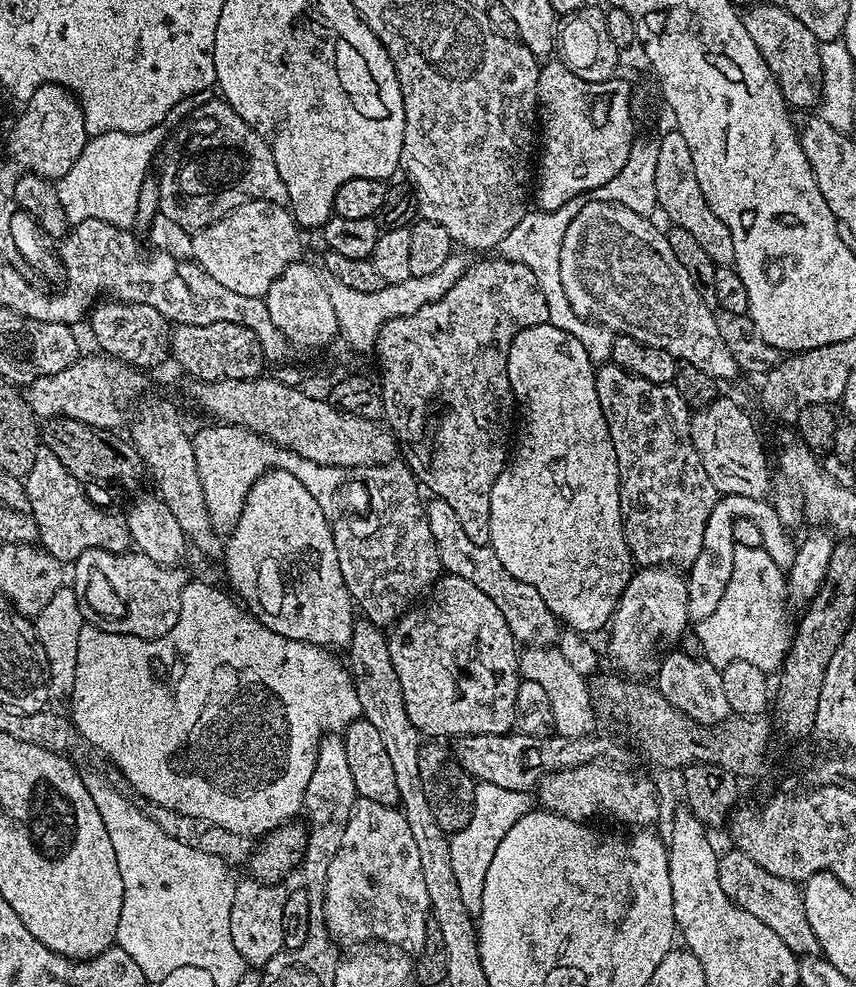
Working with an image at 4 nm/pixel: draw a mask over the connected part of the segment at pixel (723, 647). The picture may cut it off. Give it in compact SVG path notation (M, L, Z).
M735 546L730 552L730 567L722 602L710 618L695 625L696 636L704 647L703 655L711 664L723 666L741 660L772 674L788 655L789 633L784 633L784 604L786 605L786 572L770 558L762 547Z

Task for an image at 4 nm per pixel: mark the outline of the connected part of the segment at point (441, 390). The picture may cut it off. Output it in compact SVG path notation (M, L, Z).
M503 258L495 259L480 260L477 264L476 261L469 263L468 269L462 274L462 278L458 278L458 282L454 282L454 286L450 286L450 290L446 290L446 294L442 298L438 298L438 302L422 306L422 310L418 310L409 316L394 318L390 322L386 322L376 336L374 345L374 356L380 359L378 384L382 389L384 398L383 419L392 435L402 445L403 463L412 469L417 481L425 489L428 487L432 491L431 495L435 499L448 503L454 509L454 514L458 514L458 522L462 522L462 530L466 530L470 542L487 545L491 545L492 542L490 538L490 490L494 490L494 482L498 478L498 474L510 459L508 435L512 432L512 412L514 416L514 397L508 377L510 342L514 342L514 338L522 330L526 330L530 326L549 323L550 320L550 298L542 290L538 278L534 278L534 270L530 270L530 266L526 266L522 262Z

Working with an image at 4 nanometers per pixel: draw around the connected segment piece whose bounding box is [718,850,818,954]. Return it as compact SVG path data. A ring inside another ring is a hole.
M731 851L720 856L718 866L718 882L722 882L726 898L746 910L746 914L754 914L758 922L766 922L766 926L770 926L770 930L774 930L774 934L778 934L778 938L782 938L792 952L815 953L818 945L814 930L810 930L810 921L806 918L803 891L793 881L778 878L778 874L770 874L770 870L762 870L762 866L758 866L758 862L754 862L745 852Z

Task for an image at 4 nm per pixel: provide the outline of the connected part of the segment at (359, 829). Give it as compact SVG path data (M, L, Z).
M357 799L356 805L348 815L348 821L342 834L342 842L338 846L338 854L330 862L326 870L326 890L324 891L324 921L328 923L328 930L337 941L349 940L352 944L360 944L363 940L381 940L381 945L391 946L396 950L403 950L408 954L418 954L424 949L426 942L426 922L430 918L430 898L426 890L426 878L422 874L422 858L418 854L418 846L414 843L414 834L410 834L410 826L406 822L403 811L399 807L382 806L382 802L370 802Z

